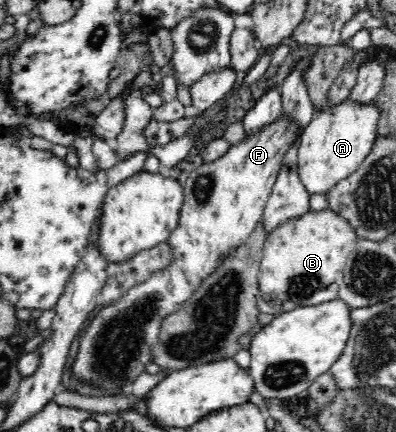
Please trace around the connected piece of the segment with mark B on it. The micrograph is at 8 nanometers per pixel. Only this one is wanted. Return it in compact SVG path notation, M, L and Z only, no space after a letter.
M329 208L308 210L302 217L286 219L272 228L263 243L257 275L256 305L259 311L277 316L291 309L338 298L346 260L358 239L353 226Z

